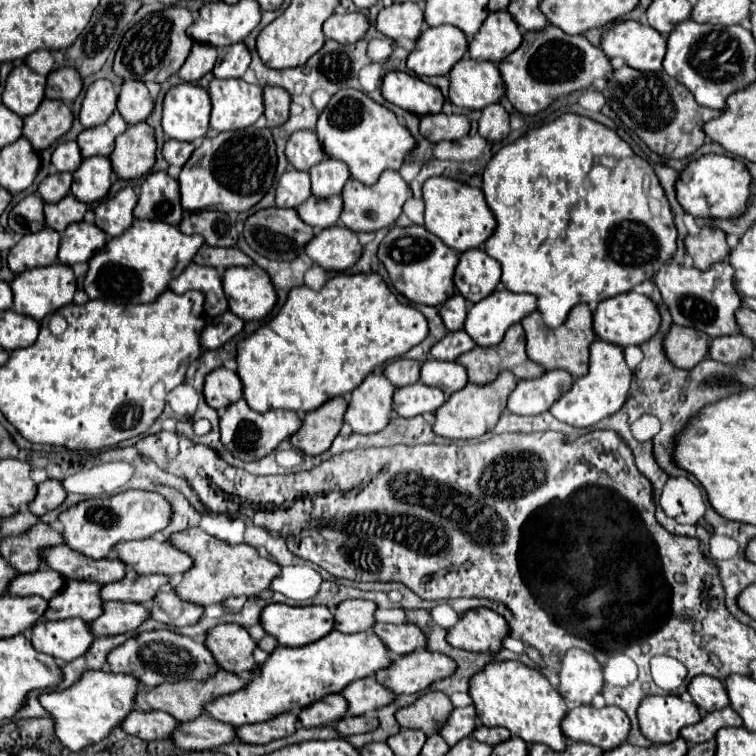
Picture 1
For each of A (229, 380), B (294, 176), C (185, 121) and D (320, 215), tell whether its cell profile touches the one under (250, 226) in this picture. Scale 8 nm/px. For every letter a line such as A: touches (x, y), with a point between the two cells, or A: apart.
A: apart
B: touches (284, 207)
C: apart
D: touches (303, 220)

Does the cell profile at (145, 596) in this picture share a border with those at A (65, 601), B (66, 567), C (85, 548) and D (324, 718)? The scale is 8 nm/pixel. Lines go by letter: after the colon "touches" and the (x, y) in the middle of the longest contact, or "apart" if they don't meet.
A: touches (101, 594)
B: touches (117, 580)
C: apart
D: apart

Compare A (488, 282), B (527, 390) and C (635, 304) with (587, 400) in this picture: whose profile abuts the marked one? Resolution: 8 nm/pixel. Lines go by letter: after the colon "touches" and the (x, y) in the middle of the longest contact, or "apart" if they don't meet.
A: apart
B: touches (562, 394)
C: touches (609, 342)

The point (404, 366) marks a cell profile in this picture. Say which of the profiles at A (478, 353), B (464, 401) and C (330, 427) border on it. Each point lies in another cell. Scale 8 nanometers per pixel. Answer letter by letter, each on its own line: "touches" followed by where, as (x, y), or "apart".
A: apart
B: apart
C: apart

